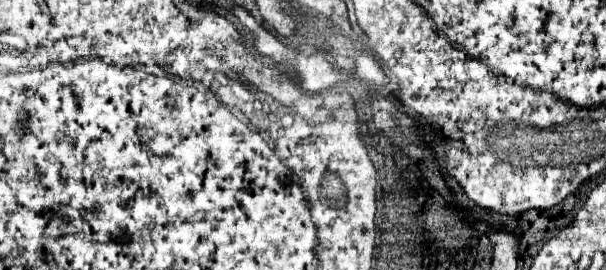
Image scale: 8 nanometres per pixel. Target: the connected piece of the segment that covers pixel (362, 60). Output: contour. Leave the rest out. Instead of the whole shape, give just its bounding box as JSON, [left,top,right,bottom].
[356,54,388,86]

